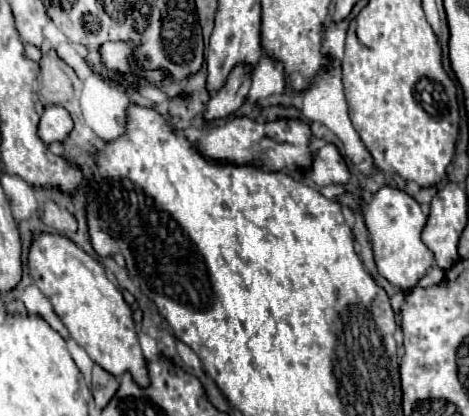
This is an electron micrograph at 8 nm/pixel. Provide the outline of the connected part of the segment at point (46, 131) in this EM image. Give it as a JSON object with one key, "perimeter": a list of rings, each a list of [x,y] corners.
{"perimeter":[[[48,106],[40,116],[38,136],[44,144],[62,142],[70,134],[70,130],[72,130],[72,118],[60,106]]]}

